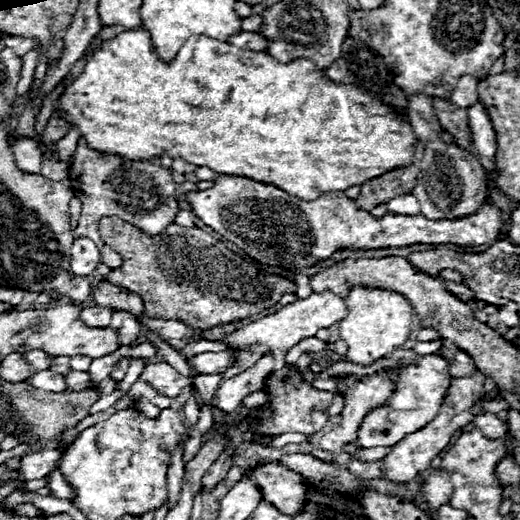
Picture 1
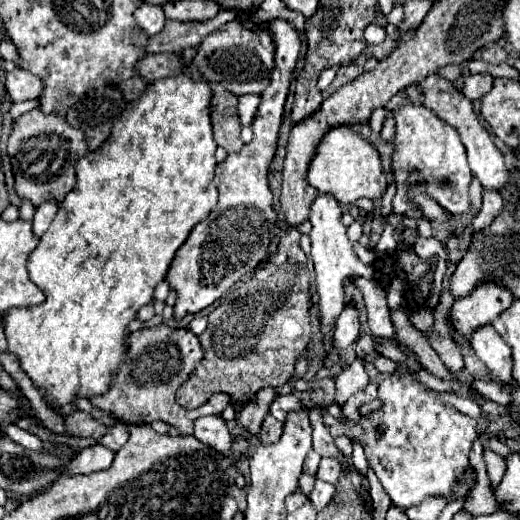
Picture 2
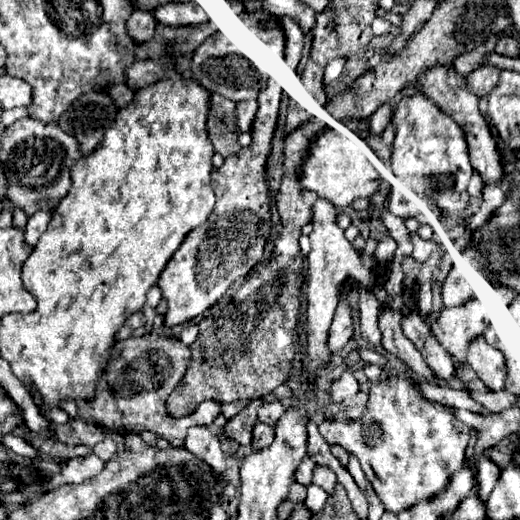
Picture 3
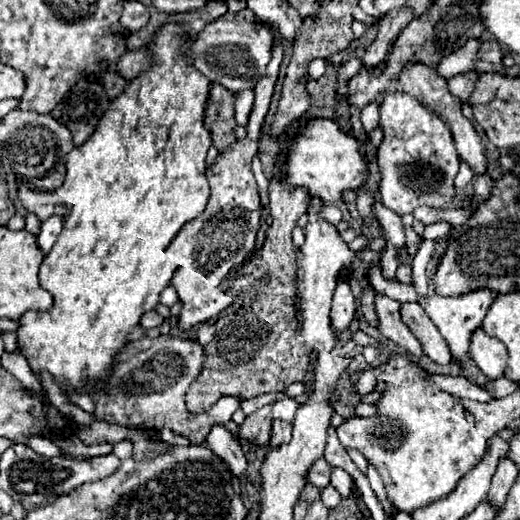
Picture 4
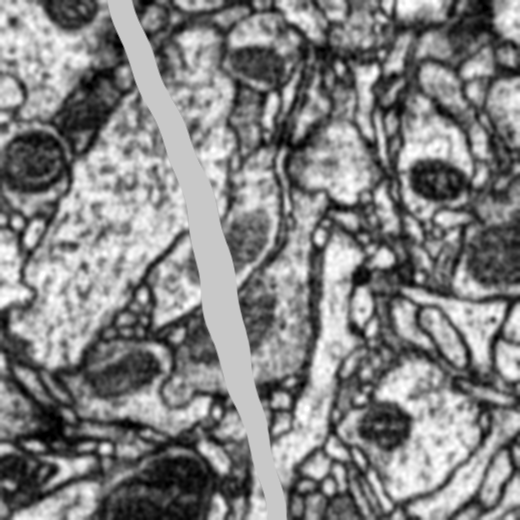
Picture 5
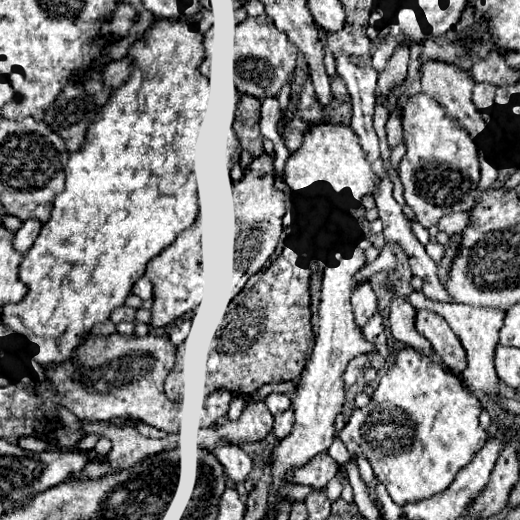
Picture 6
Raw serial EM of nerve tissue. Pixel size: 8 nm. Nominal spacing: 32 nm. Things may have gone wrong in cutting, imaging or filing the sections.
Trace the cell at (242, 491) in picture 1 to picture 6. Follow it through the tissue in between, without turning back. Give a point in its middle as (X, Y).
(512, 364)

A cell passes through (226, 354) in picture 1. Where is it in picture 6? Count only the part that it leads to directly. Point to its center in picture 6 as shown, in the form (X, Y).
(364, 301)

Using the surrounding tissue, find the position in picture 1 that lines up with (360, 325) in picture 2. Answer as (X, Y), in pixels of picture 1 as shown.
(224, 374)

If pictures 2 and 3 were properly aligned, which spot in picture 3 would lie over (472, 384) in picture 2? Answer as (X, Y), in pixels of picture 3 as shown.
(464, 391)

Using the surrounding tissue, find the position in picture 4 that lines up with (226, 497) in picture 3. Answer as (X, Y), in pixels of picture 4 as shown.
(246, 494)

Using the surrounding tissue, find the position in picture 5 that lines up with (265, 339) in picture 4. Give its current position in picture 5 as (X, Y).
(268, 329)

